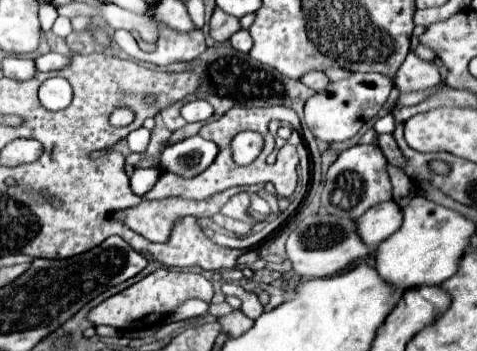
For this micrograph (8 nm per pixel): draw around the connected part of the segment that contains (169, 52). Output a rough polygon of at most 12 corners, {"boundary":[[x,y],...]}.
{"boundary":[[161,25],[155,65],[191,61],[205,49],[201,29],[177,33]]}

